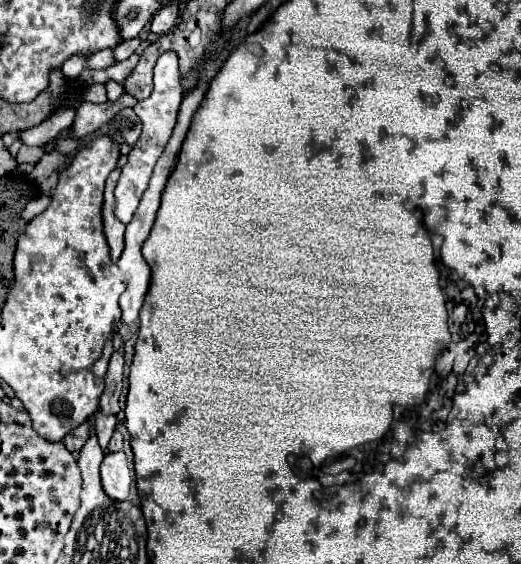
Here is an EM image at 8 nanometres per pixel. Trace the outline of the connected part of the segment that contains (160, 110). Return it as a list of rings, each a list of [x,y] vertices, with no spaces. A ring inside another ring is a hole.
[[[164,52],[154,68],[154,90],[152,94],[138,102],[134,106],[136,116],[142,120],[142,134],[138,138],[138,142],[132,146],[130,154],[128,154],[128,164],[122,168],[120,180],[116,184],[114,196],[116,196],[116,208],[114,208],[114,216],[128,224],[132,220],[132,214],[138,208],[138,202],[144,194],[144,190],[148,188],[150,176],[152,176],[152,168],[156,164],[156,160],[160,158],[160,154],[164,152],[164,146],[168,144],[172,130],[176,126],[176,116],[180,110],[180,102],[182,102],[182,76],[180,76],[180,64],[178,64],[178,56],[174,56],[176,52]]]

